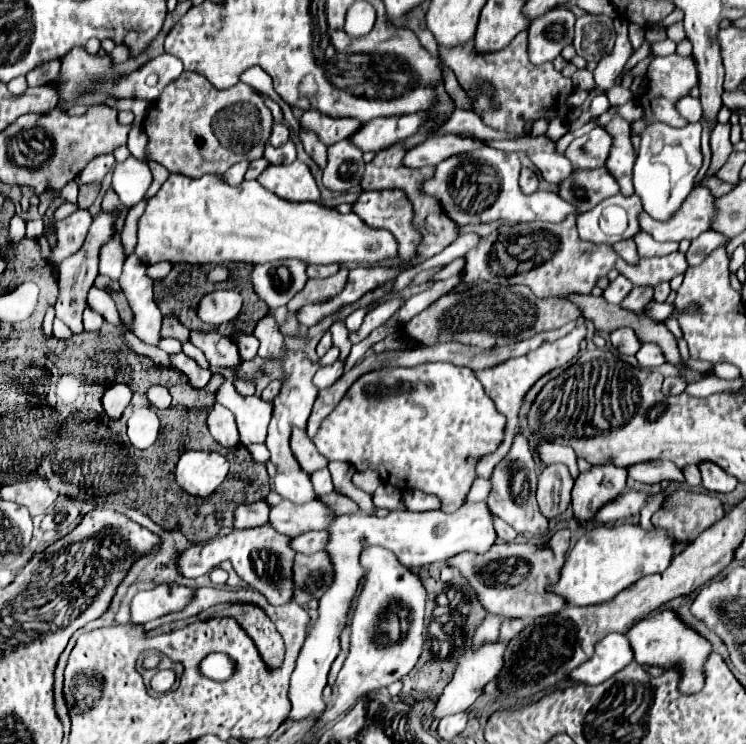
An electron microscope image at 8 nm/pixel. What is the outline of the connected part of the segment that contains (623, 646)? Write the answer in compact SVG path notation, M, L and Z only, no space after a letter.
M607 634L595 644L593 656L577 666L567 678L585 686L597 686L633 662L633 652L625 634Z

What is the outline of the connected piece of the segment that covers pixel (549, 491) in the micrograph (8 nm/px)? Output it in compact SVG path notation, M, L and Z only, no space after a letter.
M553 464L539 474L537 504L541 514L551 520L563 514L571 502L573 476L565 464Z

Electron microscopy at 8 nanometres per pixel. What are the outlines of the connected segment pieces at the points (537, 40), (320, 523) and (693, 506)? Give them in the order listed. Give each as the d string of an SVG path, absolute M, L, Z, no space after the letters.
M553 8L529 26L527 54L533 64L553 62L561 50L573 42L575 16L567 8Z
M315 500L315 504L289 504L279 502L269 510L269 524L283 536L299 536L309 530L325 530L329 526L329 520L333 520L331 510Z
M675 490L665 504L653 514L653 526L665 528L677 542L687 544L695 540L703 530L713 526L725 514L719 498L711 494L697 494L687 490Z

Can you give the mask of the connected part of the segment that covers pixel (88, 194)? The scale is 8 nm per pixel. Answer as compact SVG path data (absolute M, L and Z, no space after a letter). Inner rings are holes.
M91 184L91 186L79 186L79 200L77 200L77 206L79 206L79 208L89 210L89 208L91 208L91 204L97 200L99 190L101 190L101 186L99 186L99 184Z

